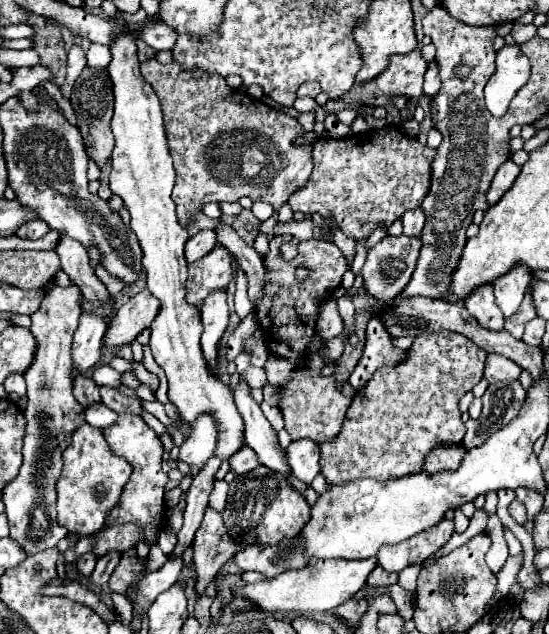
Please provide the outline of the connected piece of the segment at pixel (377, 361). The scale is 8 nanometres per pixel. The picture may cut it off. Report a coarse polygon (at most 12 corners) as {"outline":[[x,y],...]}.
{"outline":[[377,318],[369,320],[363,354],[349,376],[355,390],[377,368],[399,364],[405,352]]}

